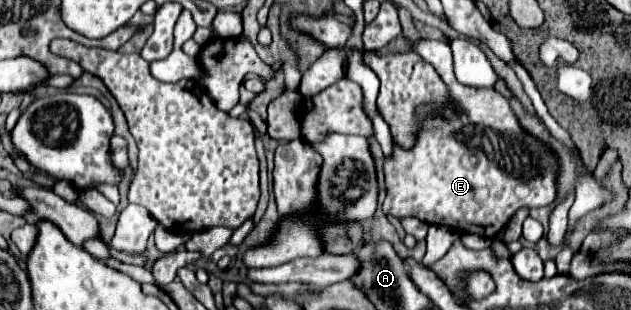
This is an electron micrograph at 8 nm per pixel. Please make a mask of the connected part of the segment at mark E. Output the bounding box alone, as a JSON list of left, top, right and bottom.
[382,39,560,239]

